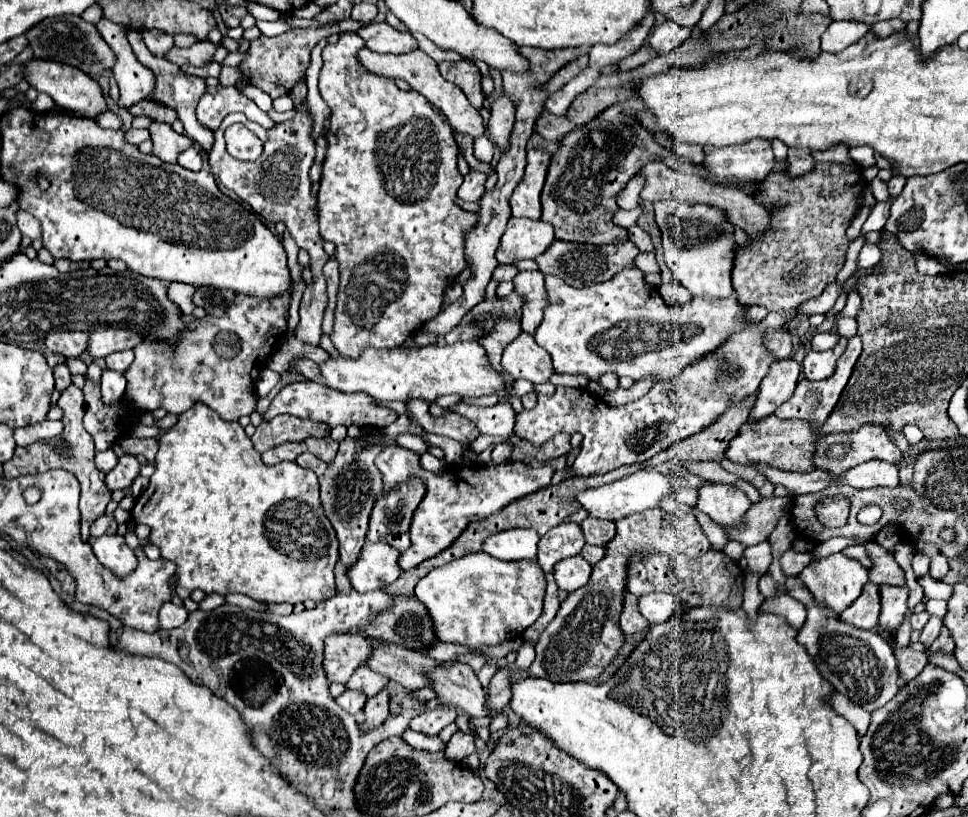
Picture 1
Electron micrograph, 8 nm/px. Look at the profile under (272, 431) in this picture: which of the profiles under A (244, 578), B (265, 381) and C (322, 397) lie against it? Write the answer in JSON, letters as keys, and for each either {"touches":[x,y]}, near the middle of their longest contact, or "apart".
{"A":{"touches":[254,446]},"B":"apart","C":{"touches":[299,418]}}

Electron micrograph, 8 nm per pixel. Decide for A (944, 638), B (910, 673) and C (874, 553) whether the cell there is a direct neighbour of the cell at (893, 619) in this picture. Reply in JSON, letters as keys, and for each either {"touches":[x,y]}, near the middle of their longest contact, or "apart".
{"A":"apart","B":{"touches":[884,629]},"C":{"touches":[891,585]}}

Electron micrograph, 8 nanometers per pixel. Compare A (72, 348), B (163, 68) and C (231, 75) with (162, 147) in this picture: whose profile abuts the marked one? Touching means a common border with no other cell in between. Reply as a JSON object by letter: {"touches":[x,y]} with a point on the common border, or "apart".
{"A":"apart","B":{"touches":[189,137]},"C":"apart"}

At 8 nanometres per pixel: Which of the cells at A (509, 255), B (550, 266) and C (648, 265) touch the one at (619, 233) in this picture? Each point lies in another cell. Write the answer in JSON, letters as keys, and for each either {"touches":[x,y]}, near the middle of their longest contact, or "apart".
{"A":{"touches":[551,225]},"B":{"touches":[591,244]},"C":"apart"}

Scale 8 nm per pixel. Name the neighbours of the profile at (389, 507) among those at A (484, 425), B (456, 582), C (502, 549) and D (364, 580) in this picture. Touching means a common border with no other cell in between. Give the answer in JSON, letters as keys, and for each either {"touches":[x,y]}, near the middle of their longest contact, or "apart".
{"A":"apart","B":"apart","C":"apart","D":{"touches":[375,542]}}

